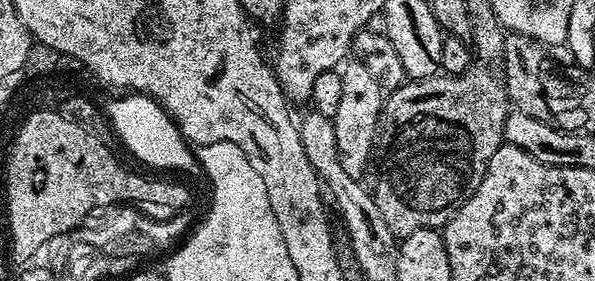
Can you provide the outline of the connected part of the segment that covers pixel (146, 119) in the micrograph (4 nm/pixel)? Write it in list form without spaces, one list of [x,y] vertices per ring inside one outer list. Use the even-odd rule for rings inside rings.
[[[145,94],[123,96],[126,97],[111,99],[107,119],[117,139],[122,140],[132,155],[154,168],[179,168],[182,172],[196,168],[196,156],[191,145],[183,140],[177,124],[158,105],[157,100]]]

